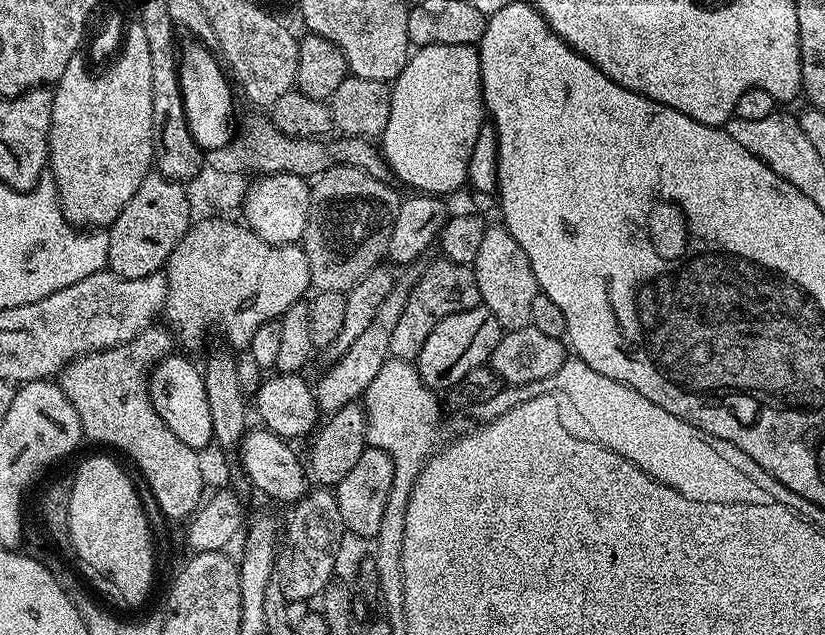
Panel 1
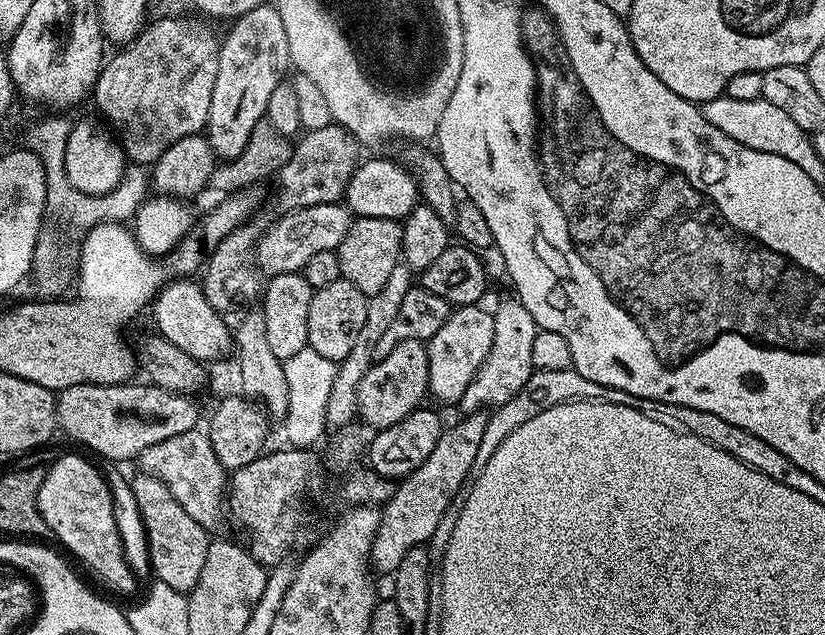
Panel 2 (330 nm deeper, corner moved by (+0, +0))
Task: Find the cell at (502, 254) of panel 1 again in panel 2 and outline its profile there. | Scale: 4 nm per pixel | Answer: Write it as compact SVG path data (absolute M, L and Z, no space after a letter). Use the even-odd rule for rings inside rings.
M519 298L504 300L493 309L494 339L491 353L471 379L466 393L460 399L459 409L463 413L481 411L506 403L529 381L530 374L536 371L533 366L533 344L538 331L533 316Z

